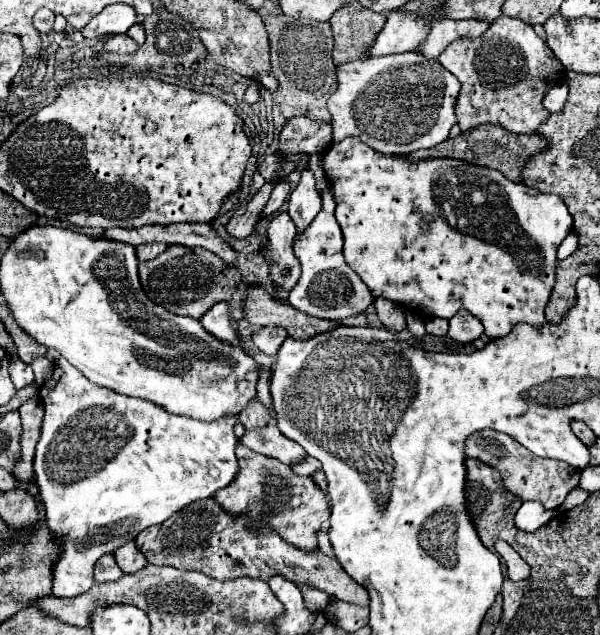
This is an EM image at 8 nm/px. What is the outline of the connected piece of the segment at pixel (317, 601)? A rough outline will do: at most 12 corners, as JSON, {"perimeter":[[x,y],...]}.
{"perimeter":[[300,588],[306,606],[312,612],[326,610],[328,596],[326,592]]}

